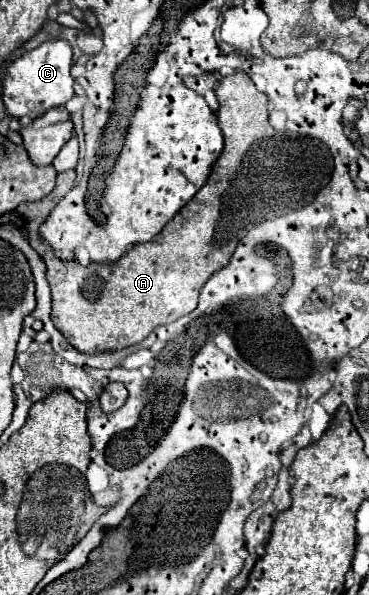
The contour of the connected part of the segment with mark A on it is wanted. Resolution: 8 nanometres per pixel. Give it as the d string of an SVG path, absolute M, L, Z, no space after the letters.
M236 70L232 76L224 76L216 86L218 98L218 126L224 137L224 150L212 166L208 182L192 196L192 200L172 218L160 234L156 234L146 244L136 244L120 260L110 264L88 264L82 266L76 260L62 260L56 256L52 246L40 236L40 226L48 218L56 202L74 188L74 170L60 172L54 190L38 200L24 202L16 208L20 216L28 220L28 238L34 250L44 258L48 266L48 284L52 288L52 322L68 338L68 342L86 354L96 354L102 350L112 350L112 336L148 336L156 328L156 306L172 306L172 300L198 300L200 288L206 280L218 272L234 254L236 244L248 232L248 228L270 216L278 198L284 194L284 186L290 182L294 186L314 188L320 176L316 172L314 160L310 158L310 142L292 140L286 132L278 132L268 122L268 96L256 90L254 82L244 70Z

